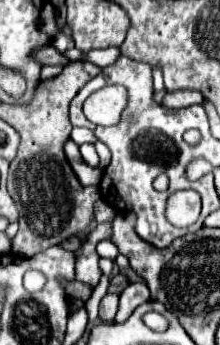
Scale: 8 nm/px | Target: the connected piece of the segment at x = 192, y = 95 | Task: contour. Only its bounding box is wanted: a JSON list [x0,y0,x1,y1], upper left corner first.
[161,91,203,109]

